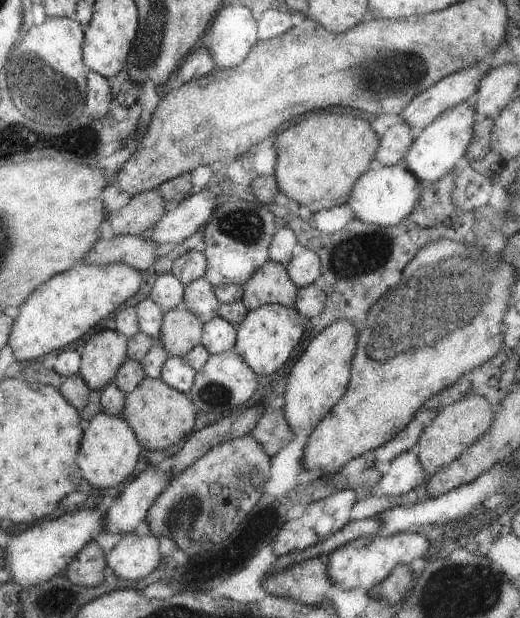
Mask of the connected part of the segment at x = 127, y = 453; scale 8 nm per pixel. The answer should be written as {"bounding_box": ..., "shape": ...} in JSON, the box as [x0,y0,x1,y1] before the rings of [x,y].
{"bounding_box":[77,380,141,489],"shape":[[[113,380],[100,390],[100,412],[88,421],[82,432],[77,451],[78,479],[85,480],[91,487],[105,489],[114,487],[130,475],[141,454],[141,447],[134,437],[134,432],[124,419],[119,416],[122,411],[125,393],[122,393]]]}

